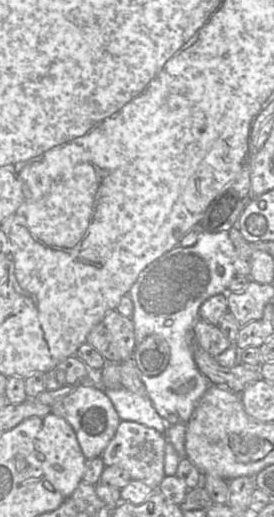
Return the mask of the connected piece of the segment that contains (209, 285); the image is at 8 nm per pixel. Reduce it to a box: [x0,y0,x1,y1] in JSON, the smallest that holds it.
[83,231,237,458]

